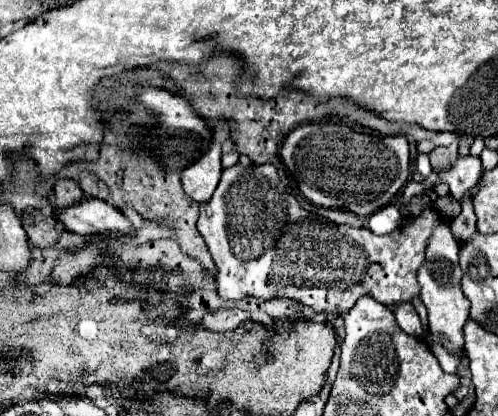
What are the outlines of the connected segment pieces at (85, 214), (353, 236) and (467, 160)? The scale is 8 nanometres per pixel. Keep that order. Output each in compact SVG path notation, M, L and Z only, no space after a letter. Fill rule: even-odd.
M84 197L66 209L54 209L56 219L74 233L136 233L130 219L110 203Z
M240 163L238 165L232 165L228 169L222 169L222 177L220 177L220 183L214 191L214 195L210 197L210 201L206 203L200 203L200 217L198 217L198 231L200 235L204 237L206 245L208 245L208 251L212 253L212 259L216 263L216 269L218 269L218 293L220 297L224 299L240 299L244 295L250 295L250 297L258 297L258 299L272 299L272 297L290 297L290 299L296 299L296 301L302 301L304 305L312 307L314 311L326 311L326 313L334 313L338 311L340 315L346 315L350 311L350 307L354 305L356 299L360 299L362 295L370 293L376 301L384 303L386 307L392 307L394 303L404 303L404 301L412 301L412 297L416 297L420 293L420 285L416 281L416 271L420 267L420 263L424 261L424 249L426 249L426 239L430 237L434 225L440 221L440 213L438 211L426 211L424 215L420 215L416 221L404 221L398 229L394 229L392 233L388 235L376 235L372 233L370 229L366 227L350 227L350 225L334 225L318 215L312 215L310 211L306 211L302 205L298 205L296 197L292 193L286 191L284 183L280 181L278 177L278 171L274 165L248 165L248 167L242 167Z
M466 155L466 157L458 157L450 167L444 169L436 169L436 175L448 183L452 197L456 197L458 201L462 199L462 195L474 187L474 183L478 183L478 179L482 177L482 165L478 157Z

